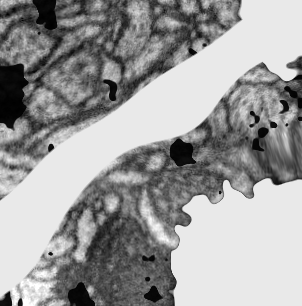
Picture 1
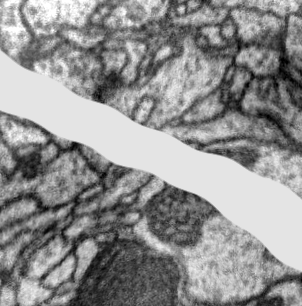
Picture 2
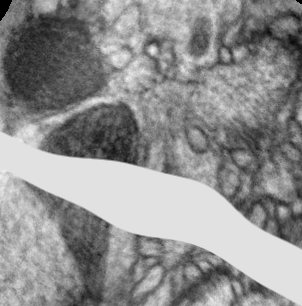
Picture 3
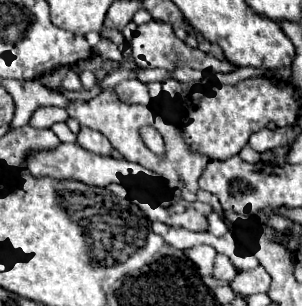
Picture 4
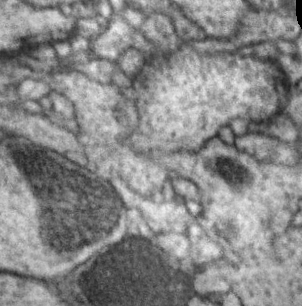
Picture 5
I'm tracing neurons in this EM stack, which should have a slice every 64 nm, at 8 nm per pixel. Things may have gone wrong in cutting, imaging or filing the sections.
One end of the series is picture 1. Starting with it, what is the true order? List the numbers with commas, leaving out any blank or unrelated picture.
1, 2, 4, 3, 5

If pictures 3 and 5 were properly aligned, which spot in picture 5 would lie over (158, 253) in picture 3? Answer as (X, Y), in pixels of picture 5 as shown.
(59, 99)

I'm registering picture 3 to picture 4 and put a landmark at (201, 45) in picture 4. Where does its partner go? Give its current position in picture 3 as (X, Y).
(296, 141)

